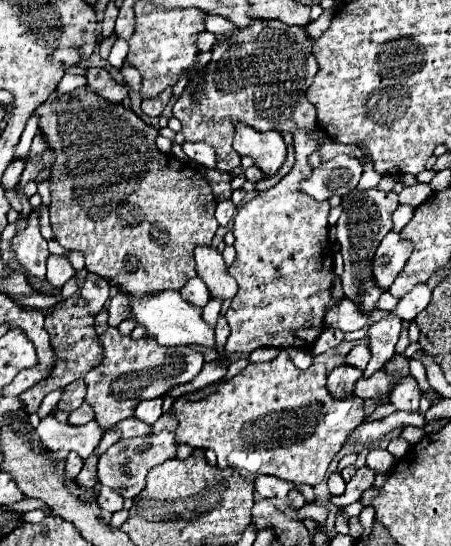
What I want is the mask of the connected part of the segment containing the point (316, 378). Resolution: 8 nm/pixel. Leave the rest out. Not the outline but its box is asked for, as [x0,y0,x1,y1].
[173,349,363,485]

